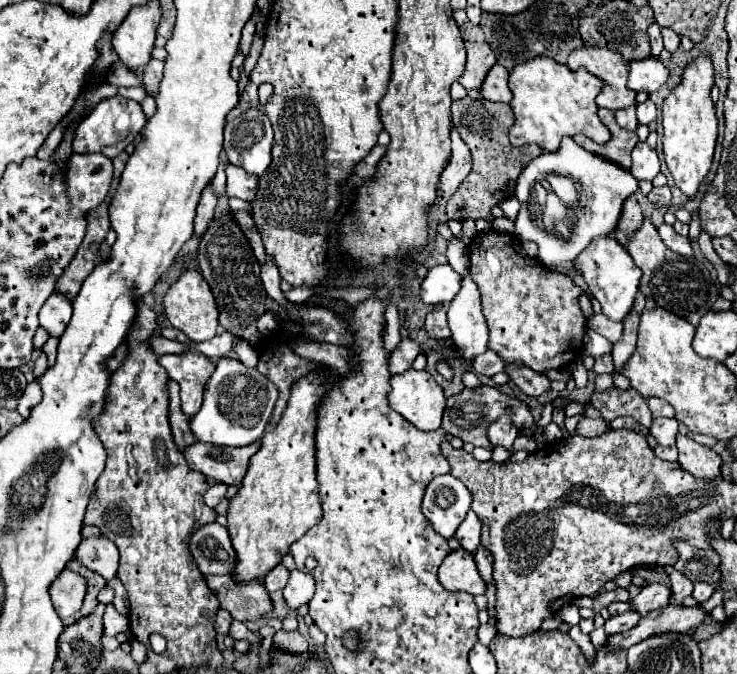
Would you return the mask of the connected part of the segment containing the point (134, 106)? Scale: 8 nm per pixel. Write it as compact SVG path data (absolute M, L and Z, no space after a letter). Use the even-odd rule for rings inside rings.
M116 94L112 98L106 98L106 100L98 102L90 110L90 114L84 120L80 120L80 124L76 124L72 150L80 152L80 154L104 152L108 158L114 158L136 138L136 134L144 128L144 124L146 124L146 116L144 116L140 104Z

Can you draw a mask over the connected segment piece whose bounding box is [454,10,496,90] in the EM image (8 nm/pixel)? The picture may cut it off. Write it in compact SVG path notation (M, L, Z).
M456 10L454 12L454 20L462 32L464 38L464 46L468 52L468 60L466 60L466 70L460 76L460 84L466 90L480 90L488 70L496 64L496 56L490 50L488 42L484 40L484 34L478 26L474 26L464 10Z

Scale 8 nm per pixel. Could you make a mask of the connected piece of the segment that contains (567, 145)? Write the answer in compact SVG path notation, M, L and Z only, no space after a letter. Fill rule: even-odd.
M564 138L556 152L540 154L518 176L516 196L522 204L522 210L516 218L516 234L518 234L520 240L532 240L532 242L538 244L538 258L546 266L548 264L562 264L562 266L574 270L574 258L592 242L592 238L614 232L614 228L618 224L618 218L620 218L620 212L622 212L622 204L634 190L638 190L638 180L634 176L630 176L628 170L624 170L624 168L620 168L612 162L608 164L608 160L600 160L600 156L592 156L592 152L578 146L572 138ZM548 174L570 176L576 182L578 212L576 212L576 220L572 224L572 230L570 230L568 238L550 234L548 228L544 226L544 222L538 220L534 210L528 210L530 192L532 192L536 180L546 178Z

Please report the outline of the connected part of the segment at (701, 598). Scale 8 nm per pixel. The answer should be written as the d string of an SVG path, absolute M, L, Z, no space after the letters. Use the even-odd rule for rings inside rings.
M696 582L694 584L694 592L692 592L692 596L694 596L694 600L696 602L706 602L712 594L714 594L714 586L712 584L706 584L706 582Z

